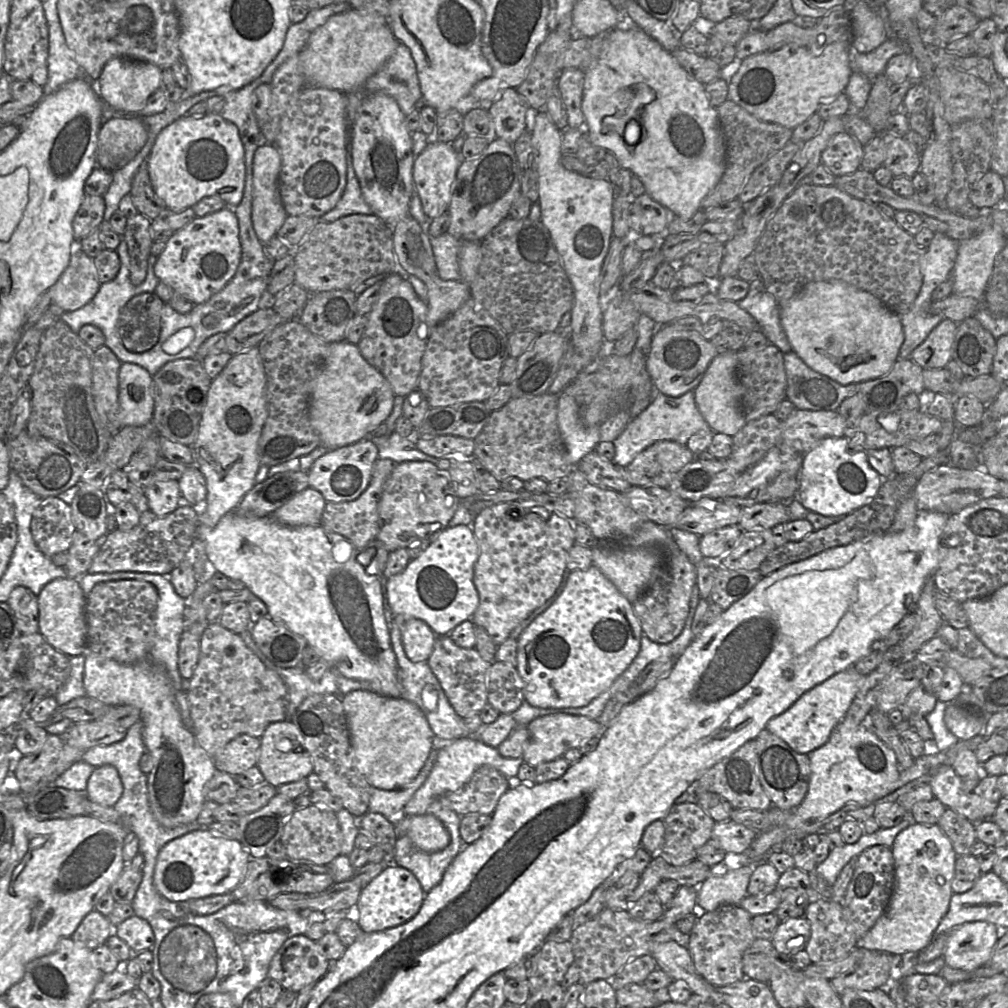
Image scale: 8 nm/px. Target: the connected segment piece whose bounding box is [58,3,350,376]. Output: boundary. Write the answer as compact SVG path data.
M347 3L330 4L320 9L308 12L305 19L299 23L291 24L287 30L284 44L274 60L267 66L260 77L248 85L238 89L215 89L205 91L178 102L170 103L161 113L142 117L148 131L148 139L139 153L123 168L113 172L113 181L107 192L103 195L105 211L103 223L109 221L113 213L118 210L122 197L128 195L133 177L141 163L147 160L158 133L173 121L185 116L186 112L196 103L209 98L223 97L225 105L219 113L222 118L234 123L244 147L245 184L243 197L240 203L233 208L238 219L241 257L236 273L232 279L217 293L204 303L193 305L185 314L176 312L169 303L163 302L155 293L159 279L154 274L155 256L147 260L146 276L142 283L134 285L130 281L130 257L125 240L121 239L115 250L119 256L120 268L116 277L100 284L99 290L90 302L73 311L62 311L59 319L64 321L78 335L85 324L98 327L104 334L108 348L117 356L121 363L134 363L146 369L153 376L164 364L169 361L183 358L197 358L197 350L210 336L217 333L229 332L238 322L252 314L259 307L262 293L266 290L268 277L274 260L271 260L264 249L264 244L257 238L251 221L251 202L253 194L253 157L256 149L264 144L258 121L253 113L252 94L262 85L269 84L276 69L288 58L297 55L306 45L315 29L322 26L329 17L350 9Z

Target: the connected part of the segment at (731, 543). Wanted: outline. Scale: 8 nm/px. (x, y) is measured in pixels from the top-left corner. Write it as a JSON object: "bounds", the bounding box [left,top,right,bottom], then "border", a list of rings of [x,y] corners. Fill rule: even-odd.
{"bounds":[700,525,743,560],"border":[[[729,525],[700,536],[700,551],[705,559],[719,560],[735,548],[740,541],[743,529]]]}

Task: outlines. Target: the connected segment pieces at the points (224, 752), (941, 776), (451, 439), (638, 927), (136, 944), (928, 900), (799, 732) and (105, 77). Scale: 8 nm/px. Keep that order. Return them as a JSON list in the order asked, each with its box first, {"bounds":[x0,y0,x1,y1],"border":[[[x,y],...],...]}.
[{"bounds":[213,734,260,776],"border":[[[241,734],[229,741],[213,756],[216,770],[238,776],[257,765],[260,738]]]},{"bounds":[929,767,991,823],"border":[[[941,767],[929,785],[934,797],[946,808],[954,810],[971,823],[979,823],[985,818],[991,818],[984,815],[980,797],[963,788],[960,777],[952,767]]]},{"bounds":[413,435,474,459],"border":[[[452,435],[413,438],[418,450],[437,459],[474,458],[474,440]]]},{"bounds":[569,908,679,985],"border":[[[605,908],[592,920],[573,929],[569,939],[574,954],[574,963],[580,970],[580,982],[587,985],[596,980],[611,980],[630,960],[650,955],[653,947],[679,939],[675,923],[663,918],[653,922],[640,922],[626,910]]]},{"bounds":[115,915,155,955],"border":[[[136,915],[117,925],[115,935],[126,942],[132,950],[132,955],[154,946],[155,937],[150,924]]]},{"bounds":[857,824,957,955],"border":[[[935,824],[910,825],[895,837],[891,850],[895,869],[892,895],[885,912],[875,925],[861,939],[858,939],[857,947],[898,955],[919,953],[933,941],[933,934],[949,909],[953,894],[951,882],[955,874],[957,855],[949,838]]]},{"bounds":[765,666,866,754],"border":[[[853,666],[841,671],[805,692],[789,709],[771,718],[765,729],[787,743],[795,752],[808,754],[825,744],[834,728],[844,719],[856,693],[866,676],[859,674]]]},{"bounds":[95,58,162,113],"border":[[[112,58],[103,67],[95,88],[105,106],[118,113],[137,113],[147,99],[162,87],[162,71],[151,63],[127,58]]]}]

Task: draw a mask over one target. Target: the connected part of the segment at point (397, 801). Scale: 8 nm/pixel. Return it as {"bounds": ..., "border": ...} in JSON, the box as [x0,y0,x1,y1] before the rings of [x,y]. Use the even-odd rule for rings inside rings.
{"bounds":[369,745,438,820],"border":[[[437,745],[432,749],[425,765],[416,778],[407,786],[396,790],[383,790],[371,786],[369,811],[380,813],[389,820],[396,820],[414,793],[428,778],[438,755]]]}

